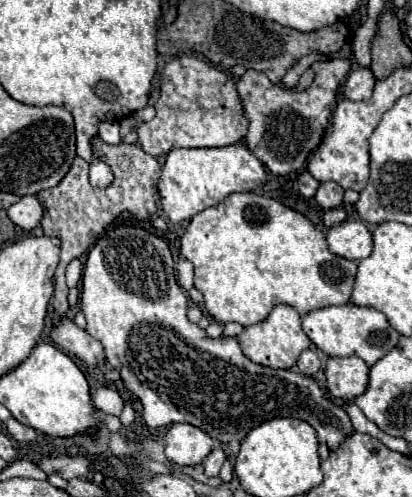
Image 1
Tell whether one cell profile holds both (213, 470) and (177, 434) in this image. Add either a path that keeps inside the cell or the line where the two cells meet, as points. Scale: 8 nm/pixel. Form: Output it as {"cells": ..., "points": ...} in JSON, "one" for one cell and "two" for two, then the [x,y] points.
{"cells":"two","points":[[203,464],[204,459],[208,457],[208,455],[213,451],[213,448],[217,444]]}

